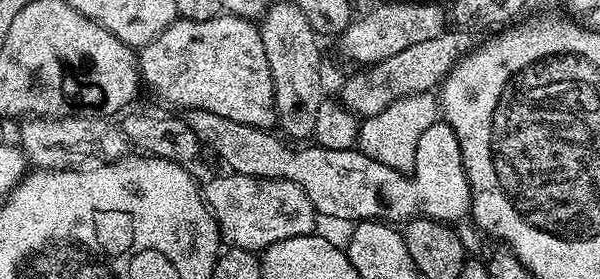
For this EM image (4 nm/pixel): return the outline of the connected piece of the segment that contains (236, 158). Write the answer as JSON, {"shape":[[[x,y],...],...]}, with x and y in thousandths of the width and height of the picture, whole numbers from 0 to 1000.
{"shape":[[[313,391],[308,394],[307,416],[313,455],[327,470],[330,505],[348,545],[352,534],[378,591],[375,602],[382,616],[415,634],[473,642],[493,656],[493,670],[500,670],[507,699],[513,699],[523,760],[532,781],[552,778],[557,792],[583,792],[582,799],[628,789],[640,799],[675,799],[693,778],[712,778],[722,792],[763,799],[757,792],[767,789],[770,774],[775,781],[783,760],[783,659],[770,581],[767,513],[747,444],[728,441],[713,455],[693,530],[690,602],[678,627],[675,616],[653,609],[625,577],[597,527],[567,541],[543,534],[528,513],[512,516],[508,527],[485,527],[462,473],[428,462],[413,441],[393,441],[393,427],[357,419],[353,398]]]}

